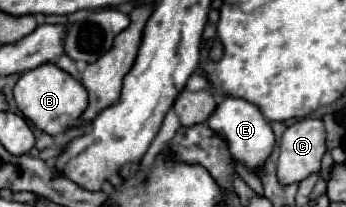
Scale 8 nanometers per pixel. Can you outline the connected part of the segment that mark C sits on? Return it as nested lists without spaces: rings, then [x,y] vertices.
[[[302,119],[290,125],[282,135],[278,179],[290,185],[320,171],[320,161],[326,153],[326,131],[322,119]]]

